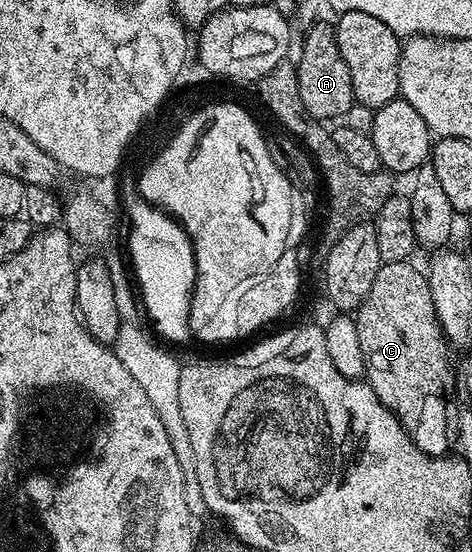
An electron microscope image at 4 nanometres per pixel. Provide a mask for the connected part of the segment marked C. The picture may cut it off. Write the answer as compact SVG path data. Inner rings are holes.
M410 260L406 261L384 261L383 265L377 271L377 279L373 279L373 287L369 287L369 295L365 295L365 299L359 304L358 309L354 310L353 316L355 326L357 327L357 336L361 339L361 355L365 355L366 380L369 382L371 390L377 395L379 402L385 406L392 415L401 423L401 427L409 435L409 439L421 451L425 451L431 457L442 457L448 452L447 449L453 445L453 405L452 397L455 392L455 374L453 372L453 361L447 358L447 349L449 343L443 335L443 329L439 326L437 313L433 307L433 291L427 282L426 272L422 268L414 269Z

